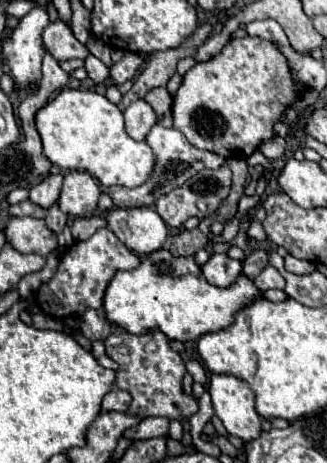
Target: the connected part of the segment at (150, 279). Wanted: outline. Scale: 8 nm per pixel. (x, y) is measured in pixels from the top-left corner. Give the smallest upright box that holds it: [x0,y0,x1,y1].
[103,251,263,341]

